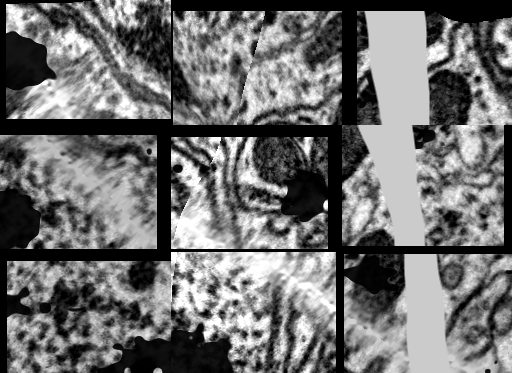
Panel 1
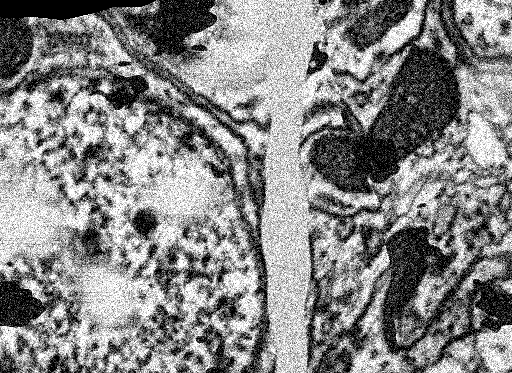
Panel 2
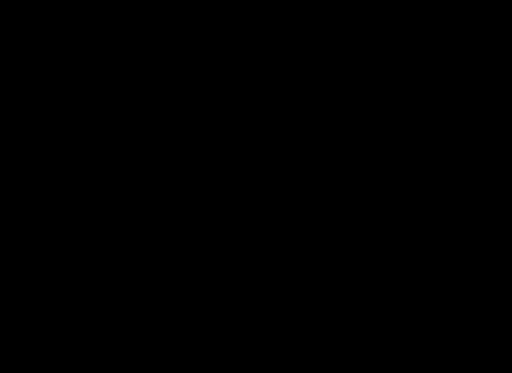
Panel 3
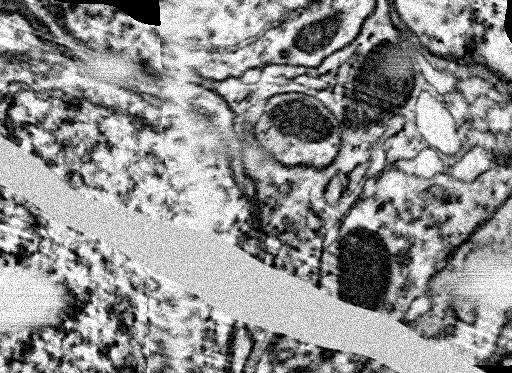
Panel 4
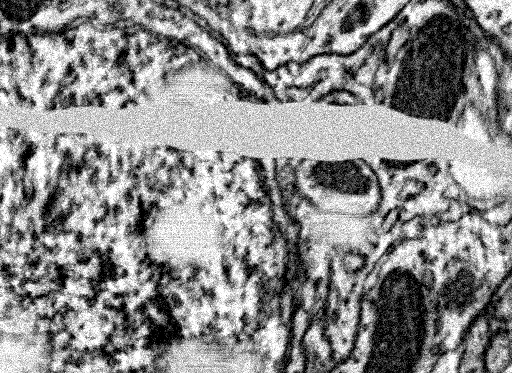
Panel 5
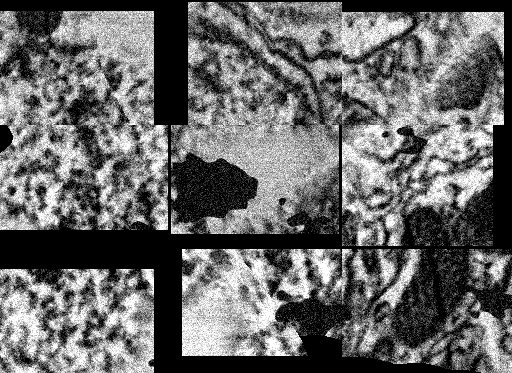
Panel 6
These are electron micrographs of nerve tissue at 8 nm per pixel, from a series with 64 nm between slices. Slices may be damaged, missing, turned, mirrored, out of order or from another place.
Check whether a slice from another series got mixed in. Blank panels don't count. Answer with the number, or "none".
none

